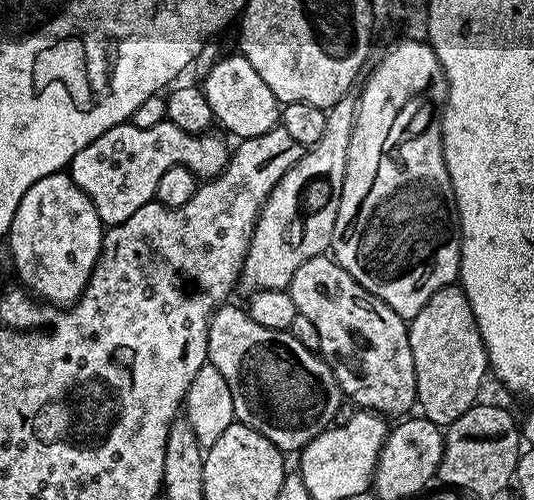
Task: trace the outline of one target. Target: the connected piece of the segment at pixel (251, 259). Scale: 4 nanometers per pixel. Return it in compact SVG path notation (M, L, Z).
M355 92L341 96L337 104L329 107L325 136L321 136L317 145L310 147L301 160L281 176L277 188L273 188L269 200L261 208L243 261L241 282L248 286L248 291L287 290L293 272L297 272L305 260L320 257L330 247L358 107L359 95Z

